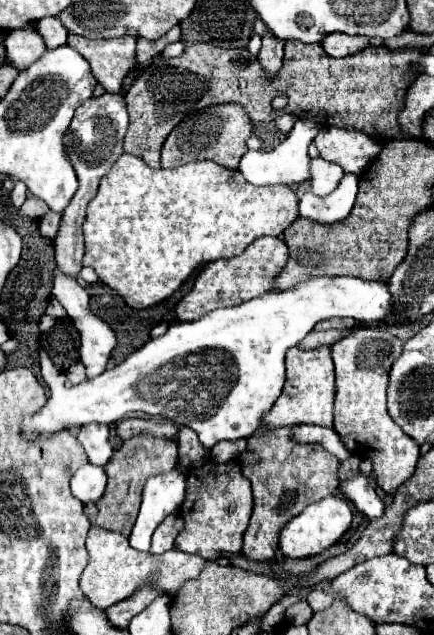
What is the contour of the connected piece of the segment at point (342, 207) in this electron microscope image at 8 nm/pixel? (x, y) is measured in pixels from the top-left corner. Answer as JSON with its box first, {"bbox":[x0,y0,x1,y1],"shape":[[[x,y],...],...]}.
{"bbox":[299,174,357,224],"shape":[[[345,174],[341,184],[329,196],[315,196],[313,192],[305,192],[299,200],[299,216],[321,222],[333,224],[341,222],[349,216],[353,202],[357,196],[357,176]]]}

